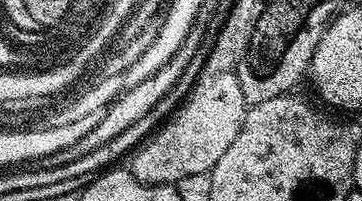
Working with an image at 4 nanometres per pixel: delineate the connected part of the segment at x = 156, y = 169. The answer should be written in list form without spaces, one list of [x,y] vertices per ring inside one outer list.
[[[231,68],[211,73],[196,82],[179,109],[131,154],[130,171],[143,185],[175,185],[186,175],[211,174],[226,147],[234,143],[246,112],[242,83]]]

